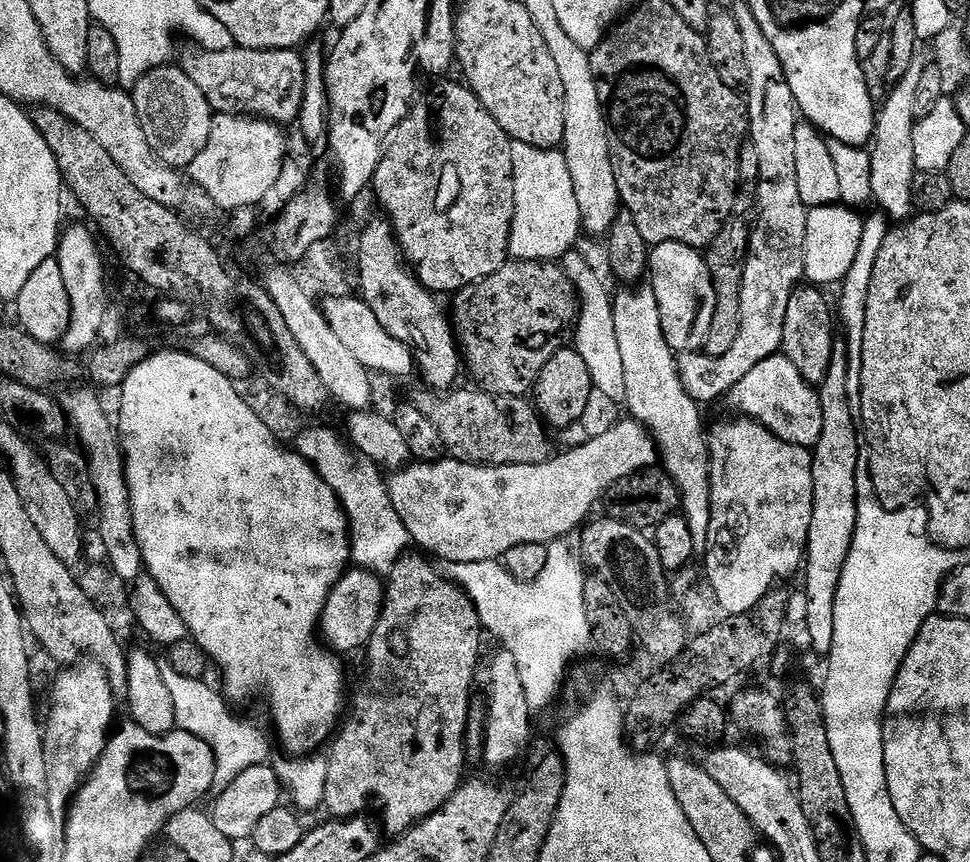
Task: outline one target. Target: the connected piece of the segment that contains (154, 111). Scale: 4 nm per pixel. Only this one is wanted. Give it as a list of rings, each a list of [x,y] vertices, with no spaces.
[[[163,64],[146,72],[131,89],[130,95],[138,110],[138,122],[142,130],[146,130],[146,142],[154,146],[154,154],[158,154],[158,158],[162,158],[162,162],[171,168],[188,169],[194,158],[206,150],[214,115],[202,90],[194,86],[194,78],[190,78],[178,66]]]

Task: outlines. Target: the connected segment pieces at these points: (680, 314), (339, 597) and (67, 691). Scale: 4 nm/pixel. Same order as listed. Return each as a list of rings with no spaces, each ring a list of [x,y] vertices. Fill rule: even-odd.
[[[662,242],[650,252],[650,287],[658,298],[662,314],[662,334],[673,352],[698,352],[704,347],[714,322],[716,295],[707,259],[697,249],[682,242]]]
[[[352,568],[332,587],[320,616],[320,634],[329,649],[345,654],[363,649],[368,644],[377,628],[385,602],[386,588],[380,580],[381,577],[375,572]]]
[[[91,658],[81,659],[79,662],[65,667],[64,672],[56,680],[52,688],[52,709],[48,712],[48,720],[43,721],[44,749],[46,750],[46,786],[50,794],[50,814],[58,818],[68,815],[68,806],[76,797],[76,791],[87,780],[100,756],[104,753],[104,747],[108,744],[108,738],[113,731],[112,719],[116,716],[116,696],[112,679],[106,674],[106,670],[97,660]]]

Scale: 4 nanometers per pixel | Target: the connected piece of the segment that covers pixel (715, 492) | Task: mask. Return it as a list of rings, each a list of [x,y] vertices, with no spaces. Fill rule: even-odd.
[[[736,418],[733,424],[720,424],[711,429],[708,436],[708,455],[710,457],[710,475],[712,478],[712,509],[710,510],[710,526],[708,527],[708,551],[703,553],[704,572],[708,575],[711,595],[715,597],[721,613],[728,616],[745,614],[761,602],[766,593],[777,587],[778,582],[784,582],[787,576],[801,571],[808,550],[808,535],[810,534],[810,518],[814,514],[814,474],[812,473],[812,452],[809,449],[780,440],[766,426],[747,418]]]

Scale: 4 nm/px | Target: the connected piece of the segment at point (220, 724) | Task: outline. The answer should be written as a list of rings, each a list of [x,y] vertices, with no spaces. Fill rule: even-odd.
[[[167,662],[161,663],[160,669],[174,701],[176,728],[181,732],[194,734],[194,738],[202,738],[202,742],[206,742],[206,746],[214,750],[216,769],[213,793],[218,794],[226,790],[226,786],[230,786],[230,782],[234,782],[234,778],[238,778],[242,770],[250,770],[250,766],[269,763],[268,740],[264,737],[263,730],[258,725],[235,716],[232,713],[233,705],[219,691],[216,693],[208,685],[207,679],[182,678],[182,674],[174,674],[174,666],[170,666]]]

